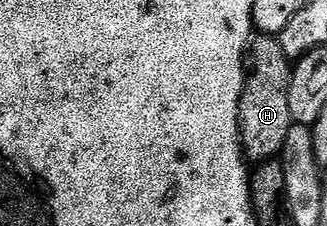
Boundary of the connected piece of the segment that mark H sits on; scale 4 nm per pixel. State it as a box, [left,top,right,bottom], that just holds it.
[240,33,294,164]

